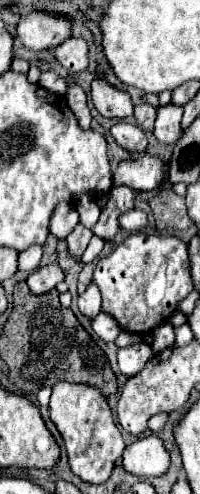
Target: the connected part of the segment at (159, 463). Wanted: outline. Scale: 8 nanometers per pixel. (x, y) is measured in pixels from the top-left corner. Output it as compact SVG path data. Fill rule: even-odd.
M157 436L139 438L137 442L129 444L123 452L121 466L139 478L155 478L167 472L169 468L169 454L163 446L163 440Z

